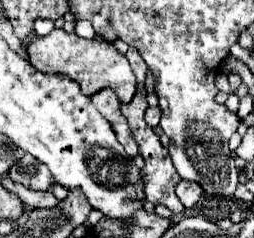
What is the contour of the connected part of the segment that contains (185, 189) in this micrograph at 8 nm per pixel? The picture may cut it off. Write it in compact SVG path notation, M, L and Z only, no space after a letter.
M181 181L179 185L177 185L177 197L181 199L181 203L189 209L189 207L193 207L199 199L201 199L201 195L203 195L203 189L201 189L201 185L199 183L193 183L193 181Z

